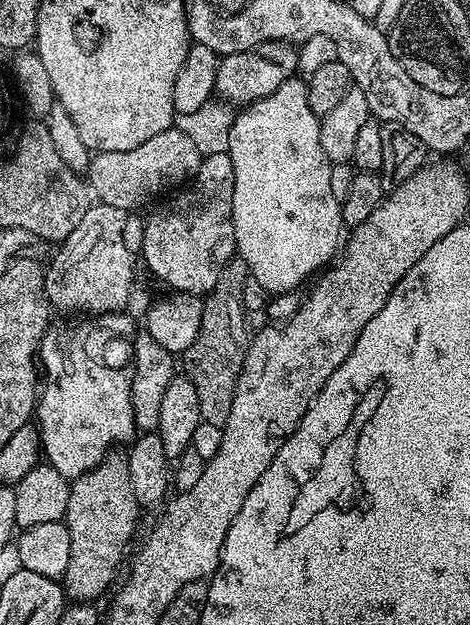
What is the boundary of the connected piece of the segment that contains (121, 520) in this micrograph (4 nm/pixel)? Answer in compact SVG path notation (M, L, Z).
M112 450L93 470L74 479L65 516L69 529L69 569L65 569L61 580L68 600L90 603L106 593L127 551L127 542L135 535L139 514L139 502L133 497L133 485L129 485L126 450Z

